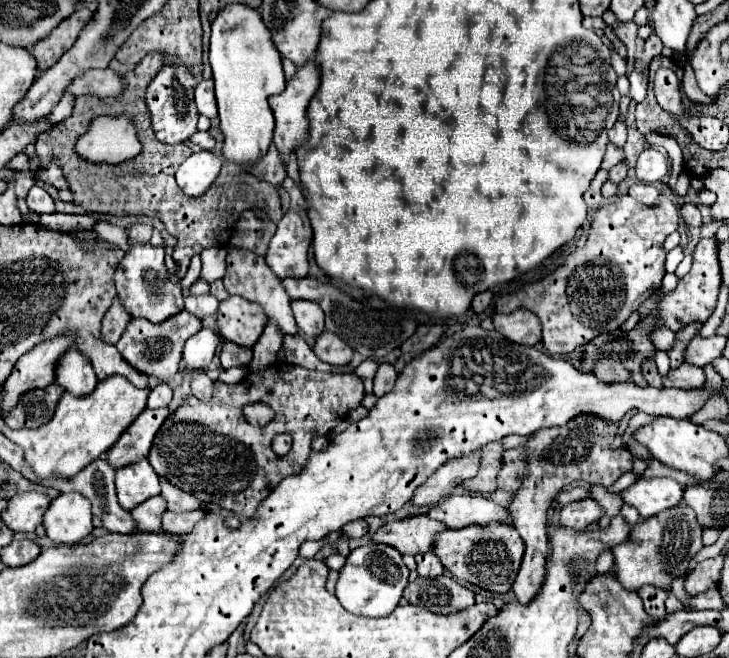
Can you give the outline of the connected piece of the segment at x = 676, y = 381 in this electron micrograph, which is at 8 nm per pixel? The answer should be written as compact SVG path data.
M682 364L674 370L670 370L662 378L662 384L666 388L684 388L684 390L702 388L704 386L704 370L696 368L696 366L690 366L690 364Z

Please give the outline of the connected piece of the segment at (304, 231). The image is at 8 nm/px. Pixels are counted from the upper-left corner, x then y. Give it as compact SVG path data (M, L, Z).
M286 178L282 182L282 186L290 194L290 210L278 222L280 230L270 240L270 248L266 252L266 262L270 264L272 272L278 278L304 278L308 274L308 248L310 248L310 242L312 242L312 226L310 226L310 218L308 218L308 204L306 204L301 190L298 190L298 186L294 184L292 178Z

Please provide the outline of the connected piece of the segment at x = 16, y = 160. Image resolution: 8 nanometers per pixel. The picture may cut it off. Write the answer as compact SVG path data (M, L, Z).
M20 152L20 154L16 154L16 156L6 164L6 168L16 170L16 172L26 172L26 170L32 170L32 162L30 162L30 158L26 156L26 152Z

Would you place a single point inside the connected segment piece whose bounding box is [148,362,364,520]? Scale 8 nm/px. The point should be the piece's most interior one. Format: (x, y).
(207, 449)

